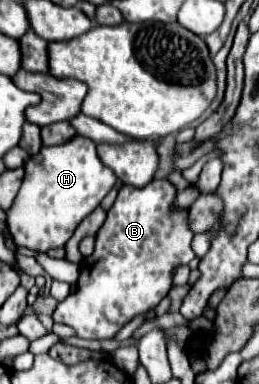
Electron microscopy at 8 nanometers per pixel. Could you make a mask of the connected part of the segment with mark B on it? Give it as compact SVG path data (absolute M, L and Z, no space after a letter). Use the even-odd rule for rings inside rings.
M154 179L142 189L130 185L120 187L118 197L96 235L94 253L80 263L78 291L58 303L56 311L52 313L52 319L56 323L70 325L82 339L110 339L132 317L156 307L160 299L168 295L168 291L172 289L172 273L176 271L176 267L188 265L196 257L192 251L194 231L190 229L188 209L176 207L174 199L176 185L172 185L168 179Z

